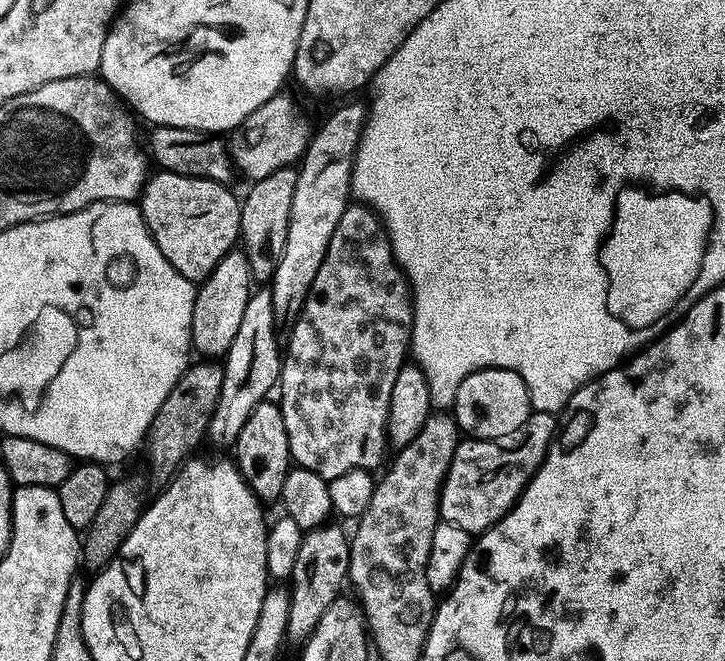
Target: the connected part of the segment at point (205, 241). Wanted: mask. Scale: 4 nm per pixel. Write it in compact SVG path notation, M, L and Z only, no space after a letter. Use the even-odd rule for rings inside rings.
M156 170L144 181L144 190L138 197L138 207L158 250L166 254L166 262L178 270L187 280L204 281L222 262L228 252L237 247L240 240L240 206L234 193L228 189L227 183L218 180L207 180L204 176L183 176L177 172Z

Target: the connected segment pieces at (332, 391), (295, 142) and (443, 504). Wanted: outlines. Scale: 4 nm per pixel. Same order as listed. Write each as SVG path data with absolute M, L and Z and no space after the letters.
M359 202L349 203L348 208L342 214L342 219L338 221L338 226L334 229L334 238L330 238L330 246L326 250L326 258L322 258L322 266L318 266L318 275L314 277L314 282L310 286L306 302L302 306L302 310L296 316L296 321L290 325L289 332L292 333L290 333L288 336L288 344L286 340L286 343L282 348L282 359L280 361L280 383L278 385L278 393L280 392L280 397L278 397L278 403L280 405L280 409L282 410L282 422L286 422L286 438L290 442L290 454L292 455L293 461L295 461L295 463L301 468L305 468L306 470L314 470L322 477L323 480L327 481L338 478L342 474L346 474L351 468L366 468L369 470L376 470L376 467L378 467L380 463L382 463L381 465L385 463L384 448L386 449L386 433L384 431L384 427L386 426L386 418L388 417L388 411L390 410L390 389L394 386L396 371L398 371L406 362L406 353L410 348L410 341L412 338L412 294L408 287L408 277L404 275L400 265L396 262L396 255L392 252L392 243L388 241L388 233L384 231L384 226L381 224L379 216L377 216L371 208Z
M281 90L271 96L265 104L258 106L254 114L250 114L227 137L228 155L233 165L248 182L266 178L266 174L274 174L274 170L293 167L303 157L308 144L312 141L313 125L308 125L306 117L300 113L296 100Z
M533 411L526 422L508 437L497 440L461 439L454 450L450 470L440 488L440 518L445 524L462 526L469 534L479 534L492 528L516 504L524 487L540 468L558 420L553 413Z

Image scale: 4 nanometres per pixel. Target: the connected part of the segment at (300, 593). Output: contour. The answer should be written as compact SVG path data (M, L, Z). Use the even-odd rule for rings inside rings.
M325 522L319 528L307 529L295 545L290 565L292 584L288 588L288 617L284 631L289 645L303 645L304 641L312 637L318 622L322 622L322 614L330 610L334 601L341 599L340 583L348 580L352 549L350 536L332 523Z

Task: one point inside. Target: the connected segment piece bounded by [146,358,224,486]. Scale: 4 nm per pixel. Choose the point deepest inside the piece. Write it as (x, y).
(184, 418)

